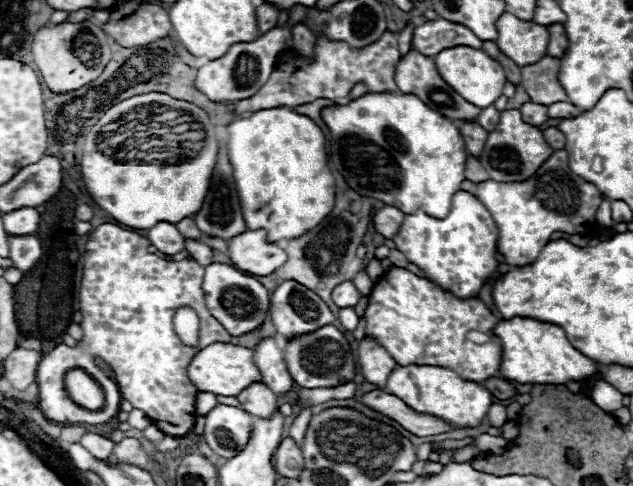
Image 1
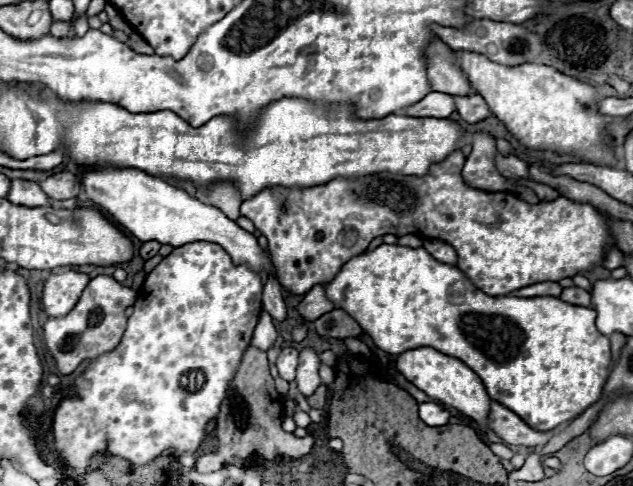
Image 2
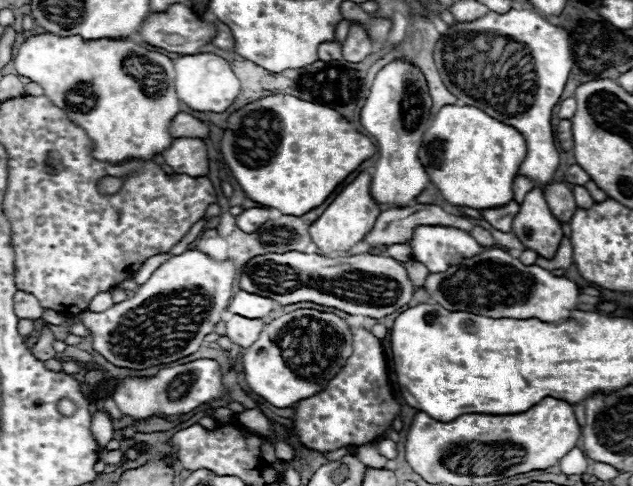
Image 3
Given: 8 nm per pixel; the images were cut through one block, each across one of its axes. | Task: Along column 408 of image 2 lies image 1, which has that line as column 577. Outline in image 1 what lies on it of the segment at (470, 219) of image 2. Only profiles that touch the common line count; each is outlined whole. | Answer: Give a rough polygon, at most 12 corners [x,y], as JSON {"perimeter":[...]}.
{"perimeter":[[556,150],[526,182],[474,196],[498,252],[532,264],[552,232],[590,232],[602,194]]}

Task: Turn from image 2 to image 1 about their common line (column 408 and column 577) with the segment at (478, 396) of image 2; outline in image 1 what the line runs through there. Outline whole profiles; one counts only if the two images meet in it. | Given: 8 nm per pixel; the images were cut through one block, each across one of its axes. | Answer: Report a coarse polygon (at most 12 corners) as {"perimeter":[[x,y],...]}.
{"perimeter":[[500,320],[500,374],[520,384],[586,382],[598,364],[554,324]]}

